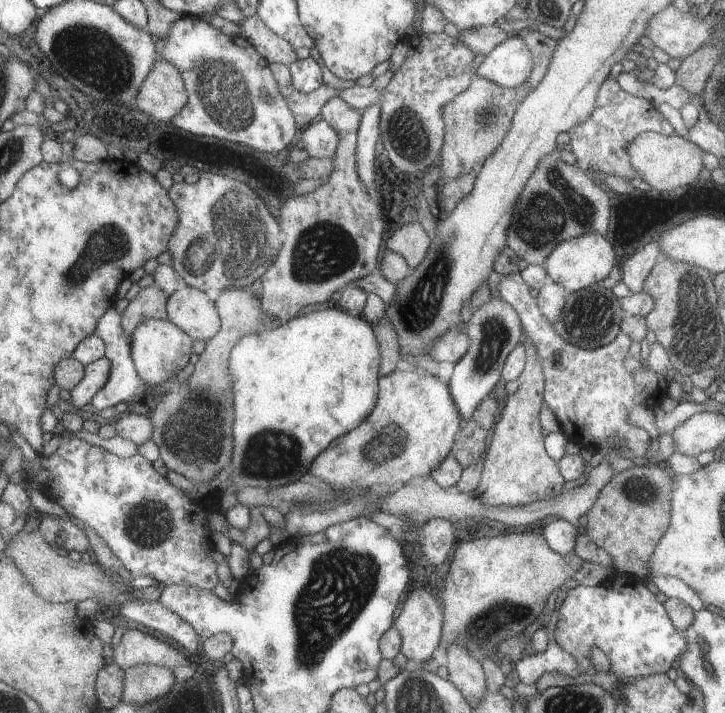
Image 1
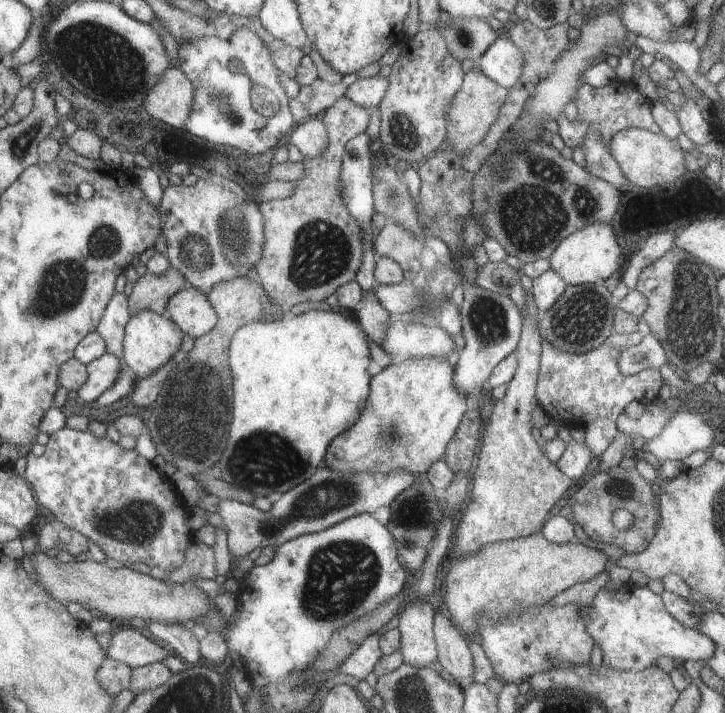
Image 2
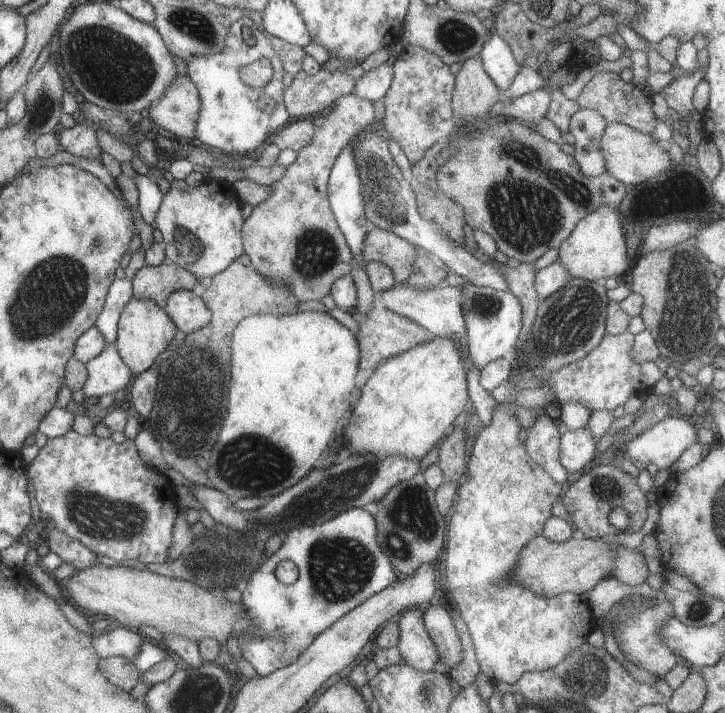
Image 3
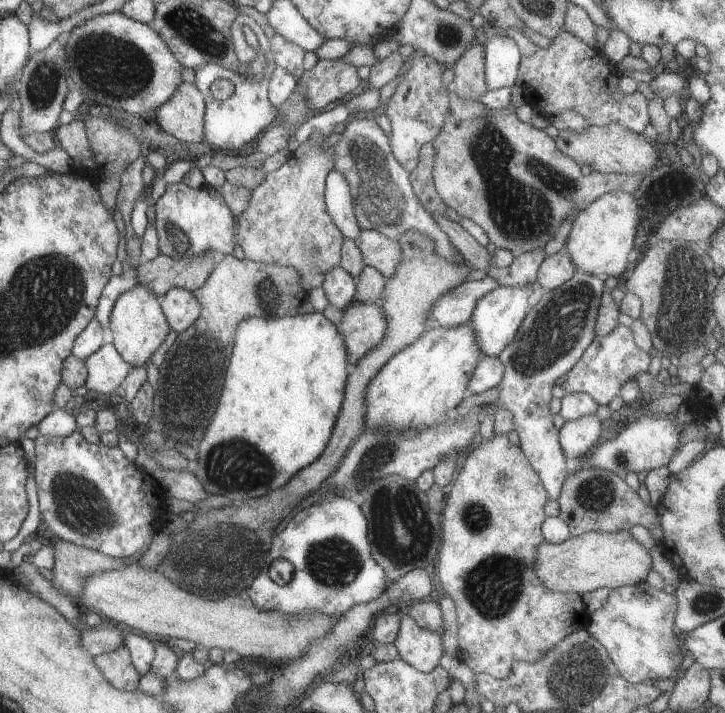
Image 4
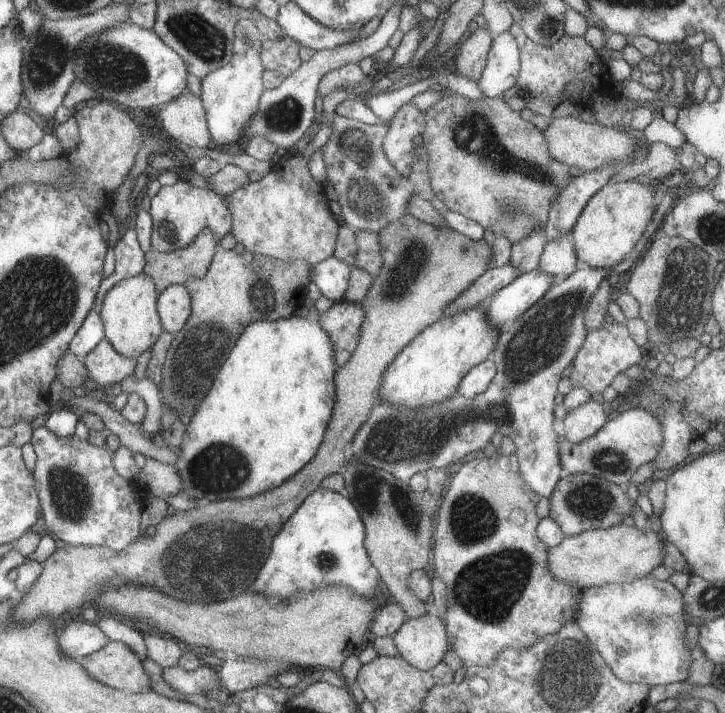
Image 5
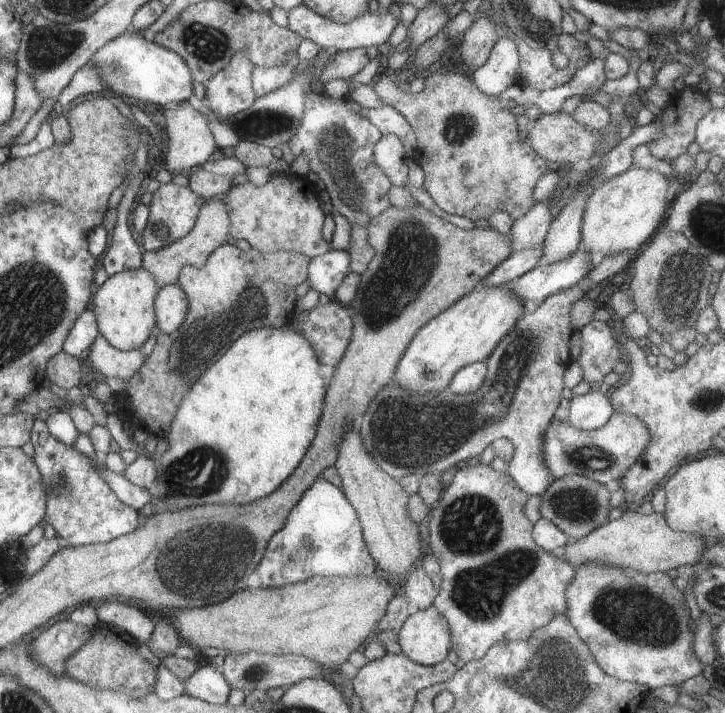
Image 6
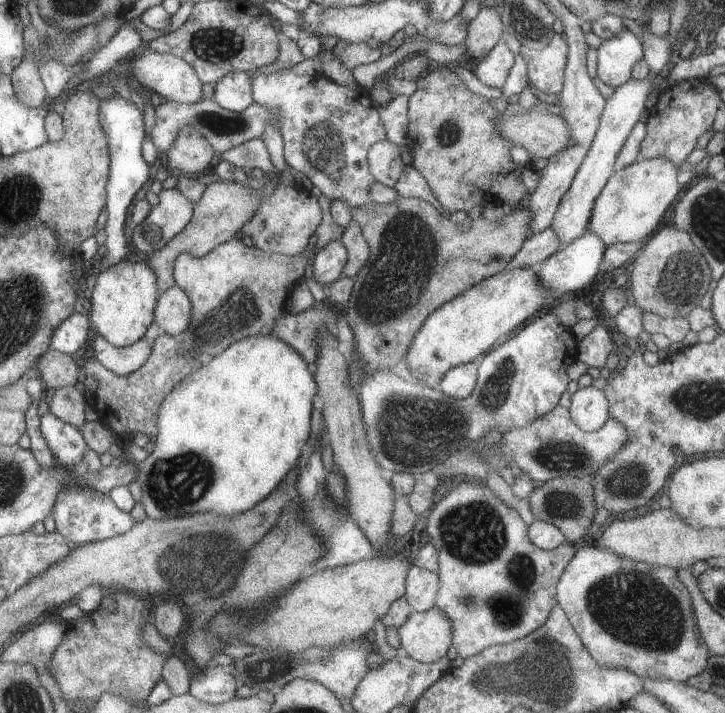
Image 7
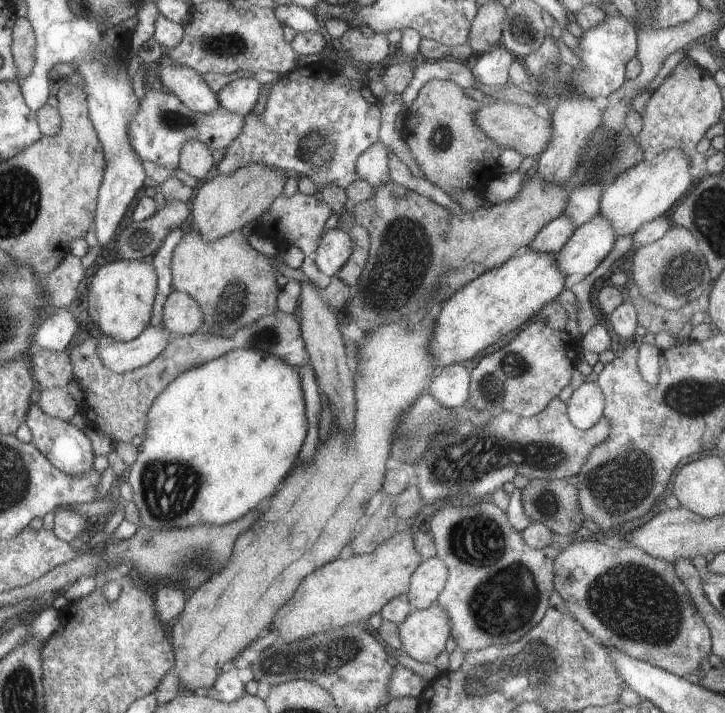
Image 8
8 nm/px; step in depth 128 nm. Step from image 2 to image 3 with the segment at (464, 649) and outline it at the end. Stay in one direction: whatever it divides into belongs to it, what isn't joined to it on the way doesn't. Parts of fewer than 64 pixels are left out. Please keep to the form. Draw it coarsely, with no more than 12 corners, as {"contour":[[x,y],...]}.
{"contour":[[424,607],[428,634],[451,669],[461,660],[461,643],[450,614]]}

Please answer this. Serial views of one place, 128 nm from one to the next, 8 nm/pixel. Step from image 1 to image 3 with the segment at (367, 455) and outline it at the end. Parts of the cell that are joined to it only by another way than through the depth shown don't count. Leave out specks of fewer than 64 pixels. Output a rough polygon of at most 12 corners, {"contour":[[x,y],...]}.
{"contour":[[450,338],[382,362],[342,436],[420,461],[464,410]]}

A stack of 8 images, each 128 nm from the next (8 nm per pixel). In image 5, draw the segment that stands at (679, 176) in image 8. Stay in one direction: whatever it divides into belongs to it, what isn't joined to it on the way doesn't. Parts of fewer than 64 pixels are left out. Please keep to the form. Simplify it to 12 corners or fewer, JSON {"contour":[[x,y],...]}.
{"contour":[[609,182],[570,234],[590,268],[620,262],[654,214],[656,190]]}

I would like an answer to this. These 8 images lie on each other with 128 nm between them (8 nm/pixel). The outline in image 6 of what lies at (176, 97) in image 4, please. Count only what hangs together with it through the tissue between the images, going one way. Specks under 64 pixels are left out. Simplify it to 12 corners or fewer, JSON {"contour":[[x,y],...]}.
{"contour":[[190,102],[168,106],[165,168],[189,173],[216,148],[210,122]]}

